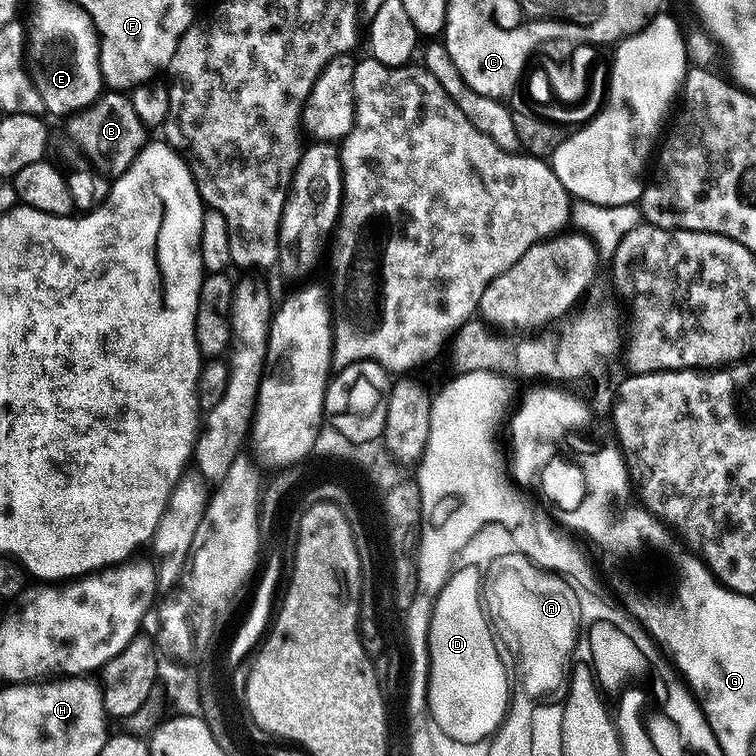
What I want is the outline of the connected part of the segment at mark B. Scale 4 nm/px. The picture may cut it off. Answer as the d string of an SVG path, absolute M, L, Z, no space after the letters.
M108 90L88 109L67 117L68 136L88 156L93 156L105 177L115 178L132 164L146 143L144 123L134 114L131 99L123 91Z

